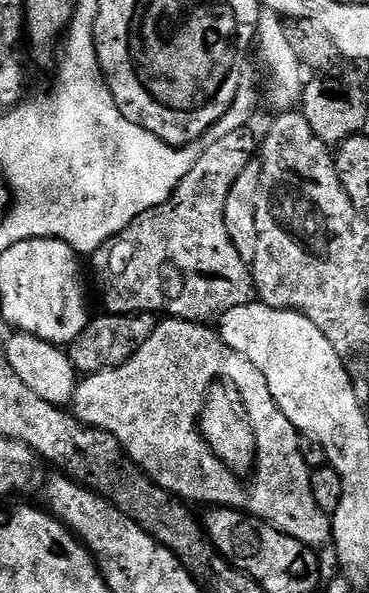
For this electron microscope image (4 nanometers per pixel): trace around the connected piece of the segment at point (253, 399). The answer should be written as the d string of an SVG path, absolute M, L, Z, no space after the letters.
M168 318L161 322L164 323L157 325L151 336L120 366L114 370L87 375L77 385L70 403L71 413L86 426L110 432L110 436L114 436L114 440L122 444L129 460L149 474L164 490L189 504L216 504L220 498L221 467L218 459L203 434L184 434L184 430L197 429L202 399L214 383L219 380L227 384L238 395L238 401L244 408L256 441L256 461L251 475L252 487L248 490L247 513L270 523L286 536L294 536L294 540L302 540L302 544L313 548L324 545L327 547L332 536L332 520L329 515L320 511L318 504L314 504L314 494L310 492L312 470L306 460L302 460L300 451L302 435L294 428L294 424L290 424L290 420L286 420L286 416L282 416L282 408L274 404L274 396L270 396L270 384L266 384L266 376L262 376L262 372L258 372L258 368L254 368L254 364L250 364L246 356L227 346L215 329L199 322L182 322L178 318Z

